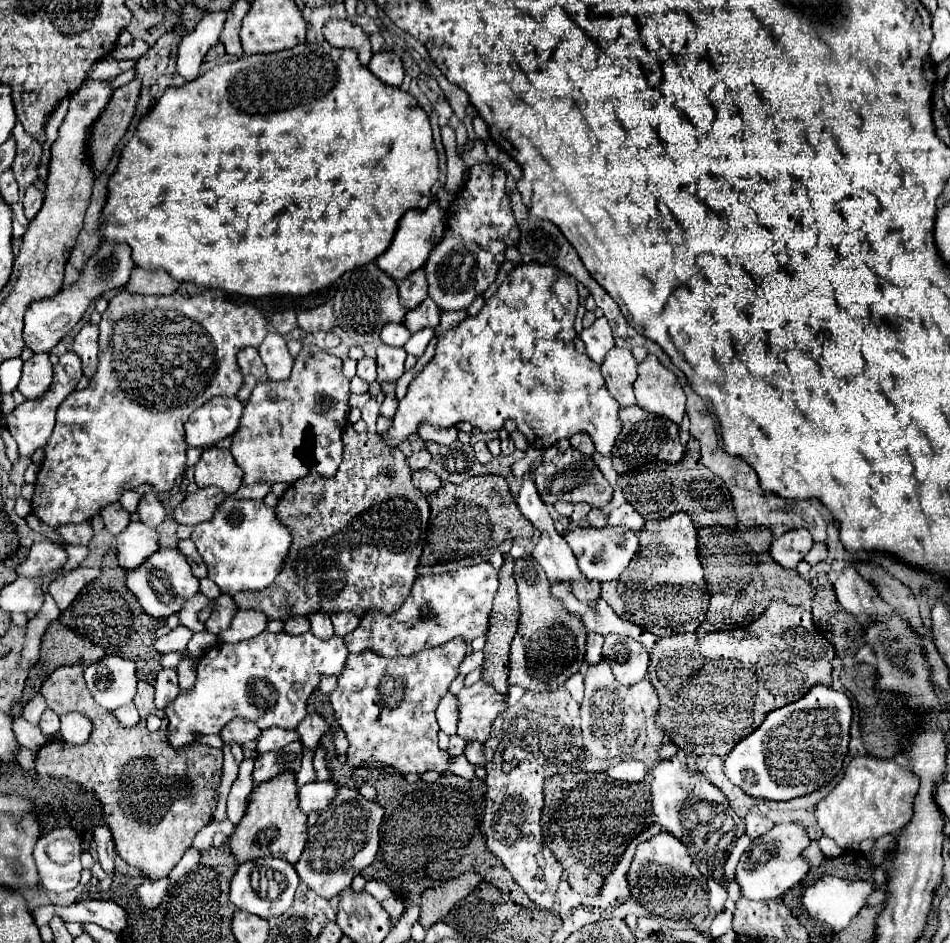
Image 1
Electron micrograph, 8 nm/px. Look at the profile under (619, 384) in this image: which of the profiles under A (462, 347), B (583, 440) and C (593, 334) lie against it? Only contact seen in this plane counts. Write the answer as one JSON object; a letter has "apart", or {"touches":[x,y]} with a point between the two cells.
{"A":{"touches":[605,384]},"B":"apart","C":{"touches":[606,354]}}

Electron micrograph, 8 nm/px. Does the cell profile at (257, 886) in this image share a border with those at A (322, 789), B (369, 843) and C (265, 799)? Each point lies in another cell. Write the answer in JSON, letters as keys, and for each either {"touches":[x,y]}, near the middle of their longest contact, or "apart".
{"A":"apart","B":{"touches":[297,874]},"C":{"touches":[269,856]}}

